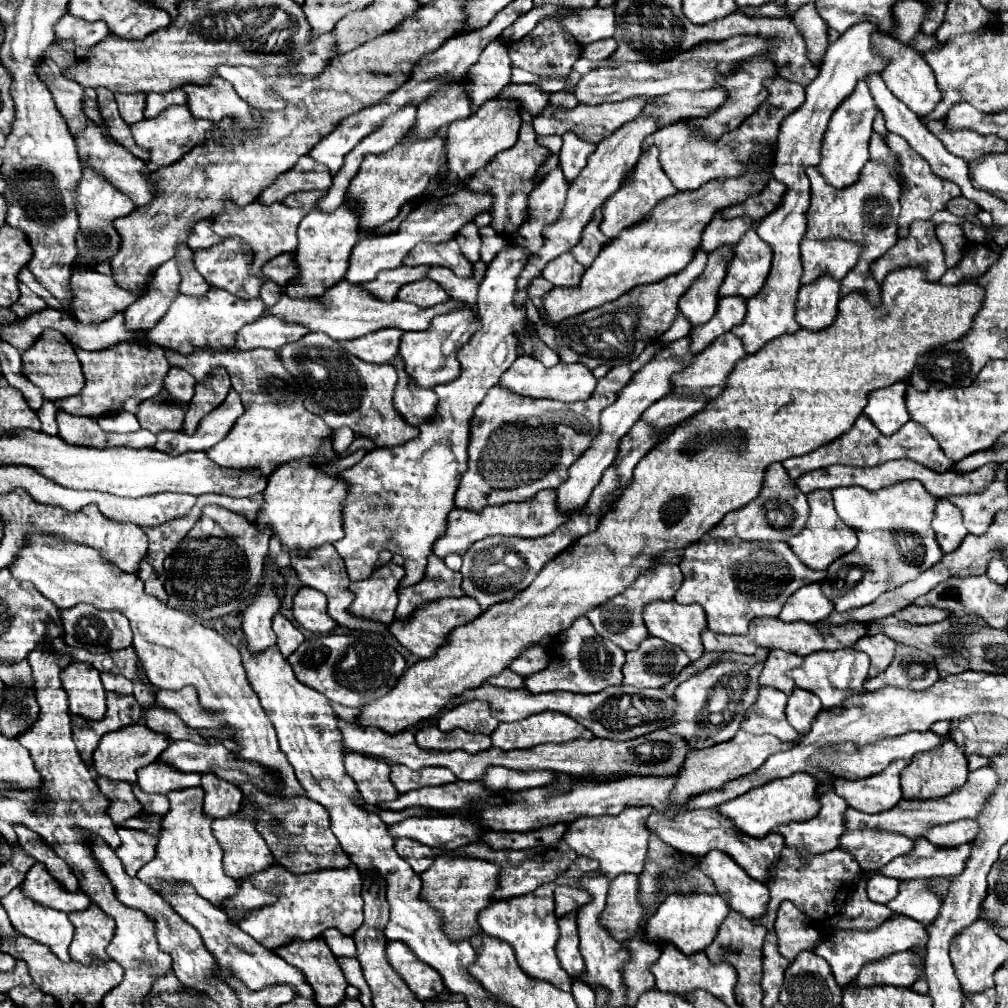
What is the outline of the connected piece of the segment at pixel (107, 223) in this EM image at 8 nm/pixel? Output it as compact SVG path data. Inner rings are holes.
M82 172L80 184L78 184L78 194L74 198L76 212L78 212L78 222L80 222L80 236L76 238L78 246L78 258L74 260L74 266L80 270L92 270L94 266L108 262L114 258L114 254L120 248L120 236L116 228L112 226L112 220L118 216L126 216L128 212L134 210L132 200L124 196L122 192L116 192L112 184L108 184L102 176L96 176L96 172Z

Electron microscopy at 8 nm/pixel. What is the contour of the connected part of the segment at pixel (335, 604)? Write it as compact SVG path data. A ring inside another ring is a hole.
M324 544L320 548L314 548L310 552L290 552L290 558L292 558L292 568L298 572L300 580L304 586L310 586L310 588L316 588L320 592L324 592L328 596L328 614L344 628L350 628L350 630L374 630L374 632L382 632L382 634L388 634L386 628L382 624L372 624L372 622L366 622L366 620L360 620L356 616L352 616L348 612L348 606L352 604L354 596L352 592L348 590L348 574L346 574L346 568L344 568L344 560L338 556L336 548L332 544Z

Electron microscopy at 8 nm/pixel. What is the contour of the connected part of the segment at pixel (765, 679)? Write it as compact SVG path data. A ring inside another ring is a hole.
M772 650L764 662L764 670L760 674L760 686L772 686L782 690L784 694L792 694L794 682L788 678L788 670L796 668L802 662L800 656L784 650Z

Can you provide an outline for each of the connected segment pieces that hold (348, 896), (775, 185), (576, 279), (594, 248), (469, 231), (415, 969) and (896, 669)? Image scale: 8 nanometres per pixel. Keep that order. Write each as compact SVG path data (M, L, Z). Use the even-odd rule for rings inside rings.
M272 864L268 870L252 874L250 880L256 888L276 894L278 900L248 912L238 926L270 950L276 950L290 940L314 940L322 936L326 928L338 928L346 936L352 936L362 924L362 876L356 864L342 870L326 868L310 874L292 874L284 866Z
M772 178L760 194L750 196L746 202L742 202L738 206L722 210L722 216L724 218L736 218L736 216L742 218L742 216L746 216L752 222L760 222L760 220L764 220L770 212L774 212L780 206L784 192L786 192L784 184Z
M570 252L552 260L542 272L546 280L550 280L554 286L560 286L560 288L572 288L580 284L582 274L584 274L584 268L570 256Z
M598 208L596 212L594 212L594 218L592 218L592 222L584 228L584 232L582 232L582 240L570 250L572 252L572 256L584 266L584 268L588 268L592 262L594 262L594 258L600 254L600 250L610 242L602 232L600 232L600 220L602 220L602 210Z
M468 224L468 226L464 226L464 232L466 232L466 236L462 236L462 230L460 230L454 238L456 238L456 242L460 244L462 254L464 254L470 262L476 262L476 260L480 260L480 234L478 234L478 228L476 228L476 232L474 232L472 224Z
M400 940L390 942L386 948L386 954L388 954L388 962L404 978L404 982L408 982L410 990L422 1002L436 1000L448 992L442 976L434 968L430 968L428 964L418 960L416 954L412 950L408 950L408 946L402 944Z
M898 644L892 664L876 678L868 678L864 682L864 690L872 692L884 686L924 690L924 688L930 688L938 678L940 676L938 676L934 658L928 652L906 644Z

